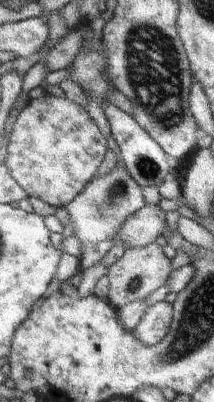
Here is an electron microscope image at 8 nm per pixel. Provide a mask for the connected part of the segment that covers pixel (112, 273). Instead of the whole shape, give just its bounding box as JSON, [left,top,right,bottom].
[108,242,173,310]

